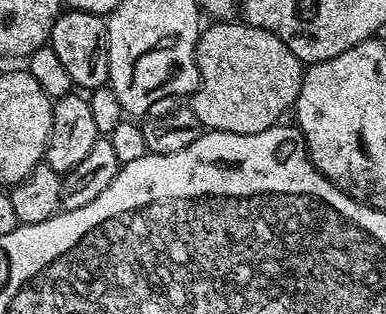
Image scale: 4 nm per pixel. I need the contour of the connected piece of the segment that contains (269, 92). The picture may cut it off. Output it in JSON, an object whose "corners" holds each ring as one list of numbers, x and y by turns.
{"corners":[[213,22,202,31,201,36,197,39,197,65,199,66,199,74,201,75,201,85,197,87,196,92,191,97,191,107,195,118,199,118,202,129,212,130,215,132,230,132,231,134,261,134,263,130,274,127,278,123,277,120,285,111,292,109,297,103,297,95,301,89,301,78,303,75,303,65,299,58,295,58,295,54,291,54,291,50,287,50,287,46,275,34,271,34,262,28,256,28,244,22]]}

